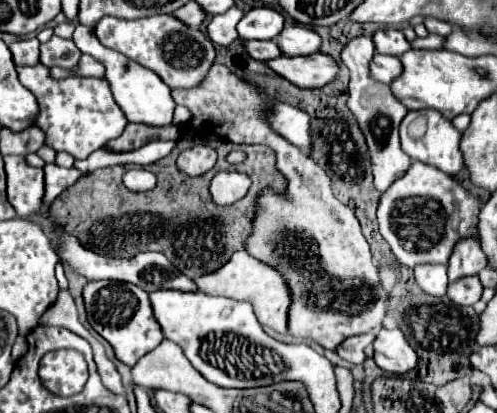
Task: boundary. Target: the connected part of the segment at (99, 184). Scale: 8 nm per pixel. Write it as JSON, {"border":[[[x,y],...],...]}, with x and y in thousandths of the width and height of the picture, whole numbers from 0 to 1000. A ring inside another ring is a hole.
{"border":[[[372,337],[360,341],[352,366],[300,400],[296,409],[316,424],[316,453],[292,467],[260,462],[243,429],[264,400],[227,400],[195,409],[167,424],[151,448],[131,458],[99,501],[103,525],[119,540],[139,569],[163,579],[163,593],[187,613],[215,622],[272,622],[284,608],[324,608],[340,632],[376,671],[404,671],[445,651],[473,608],[493,603],[493,579],[505,569],[509,525],[517,521],[517,477],[529,458],[549,458],[557,472],[573,472],[577,438],[553,404],[553,366],[537,351],[465,351],[457,341],[421,346],[437,361],[437,400],[404,429],[380,429],[364,419],[352,400],[356,375],[372,361]],[[465,361],[489,361],[497,370],[485,404],[461,400],[453,375]],[[441,414],[489,414],[505,429],[509,448],[493,487],[477,487],[457,501],[429,492],[421,472],[421,438]]]}

